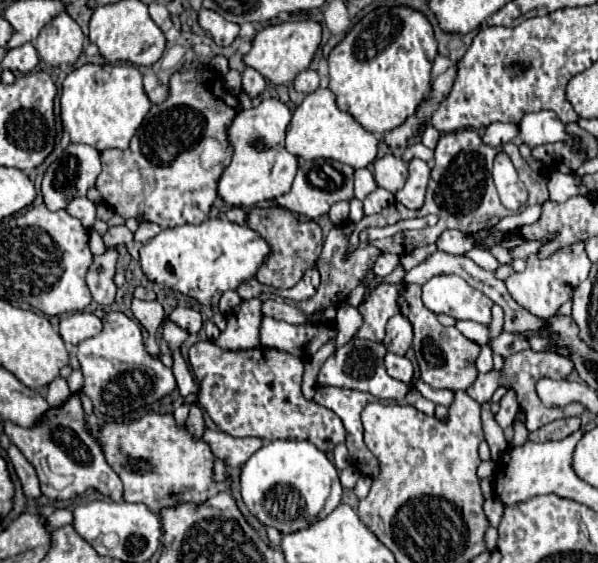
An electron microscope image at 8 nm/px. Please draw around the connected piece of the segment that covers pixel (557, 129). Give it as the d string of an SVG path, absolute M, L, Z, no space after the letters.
M554 111L526 113L526 117L522 117L522 121L518 123L518 135L520 141L526 143L530 149L556 141L566 141L568 145L572 145L572 149L580 149L578 139L570 137L564 131L564 123L556 117Z

